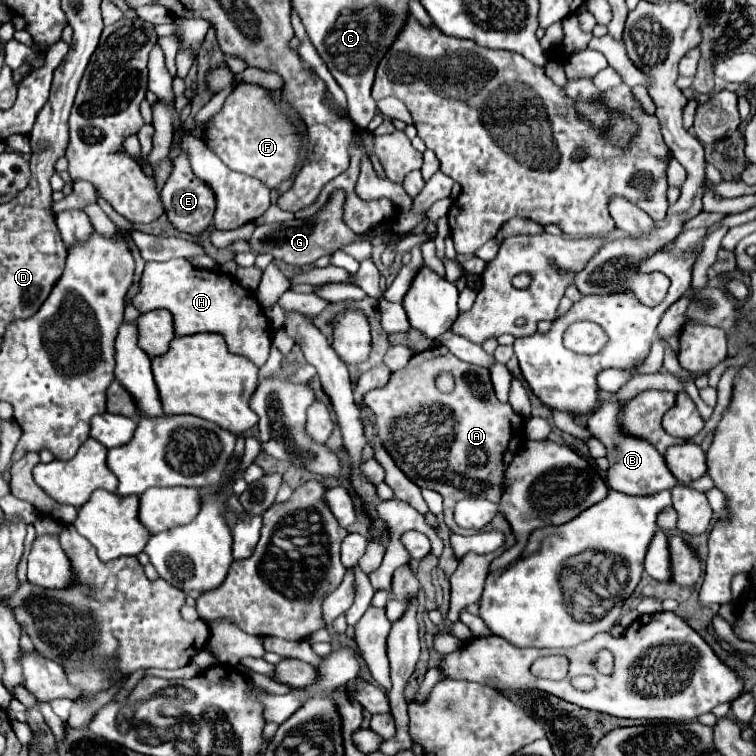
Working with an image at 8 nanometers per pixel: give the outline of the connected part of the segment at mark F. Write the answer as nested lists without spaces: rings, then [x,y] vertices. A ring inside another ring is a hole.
[[[239,84],[207,126],[207,146],[231,170],[259,178],[269,188],[279,186],[299,166],[301,144],[303,136],[299,136],[297,128],[279,114],[267,96],[267,90],[253,84]]]

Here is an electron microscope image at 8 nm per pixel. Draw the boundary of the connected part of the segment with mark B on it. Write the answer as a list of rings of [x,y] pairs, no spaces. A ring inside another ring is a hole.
[[[605,400],[589,416],[589,422],[587,422],[595,438],[607,446],[607,460],[611,464],[607,472],[609,488],[627,496],[651,496],[661,490],[671,490],[677,484],[677,478],[667,468],[665,458],[649,442],[621,434],[617,426],[617,412],[619,412],[619,406],[615,404],[615,400]]]

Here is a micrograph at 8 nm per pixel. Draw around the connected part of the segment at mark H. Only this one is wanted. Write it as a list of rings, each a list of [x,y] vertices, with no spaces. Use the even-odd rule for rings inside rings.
[[[185,258],[167,262],[147,262],[141,276],[141,292],[133,298],[141,312],[165,308],[175,318],[175,332],[191,336],[199,332],[217,332],[225,338],[233,354],[247,356],[255,366],[263,366],[270,355],[271,326],[253,292],[223,272],[193,268]]]

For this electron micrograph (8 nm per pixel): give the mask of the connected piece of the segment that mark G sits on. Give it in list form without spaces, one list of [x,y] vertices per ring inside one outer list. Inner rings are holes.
[[[337,190],[329,204],[313,218],[305,220],[305,222],[297,222],[297,220],[291,220],[291,222],[283,222],[283,224],[263,224],[263,226],[257,226],[251,234],[251,238],[247,240],[247,246],[249,246],[249,252],[259,256],[259,254],[271,254],[275,260],[283,260],[291,266],[305,266],[305,264],[313,264],[315,260],[319,260],[321,256],[325,254],[333,254],[335,250],[339,250],[341,246],[353,242],[357,236],[355,232],[351,232],[341,216],[343,216],[343,192]]]

